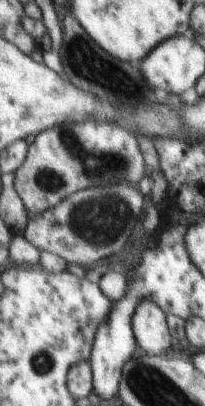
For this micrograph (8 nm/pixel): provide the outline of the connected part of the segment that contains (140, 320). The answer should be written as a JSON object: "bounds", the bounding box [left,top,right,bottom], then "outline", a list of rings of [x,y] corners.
{"bounds":[132,300,171,355],"outline":[[[151,300],[142,302],[134,314],[132,326],[138,350],[147,355],[164,355],[171,338],[161,307],[155,306]]]}

